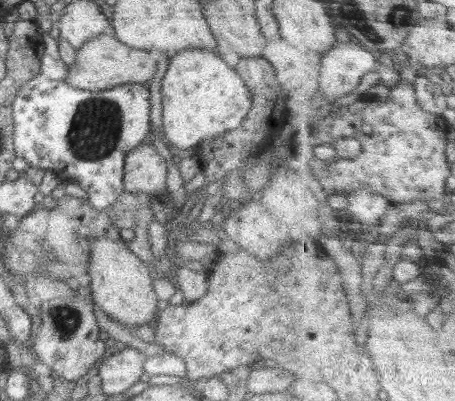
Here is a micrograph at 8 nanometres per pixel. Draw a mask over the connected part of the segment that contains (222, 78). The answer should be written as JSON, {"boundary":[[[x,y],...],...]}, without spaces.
{"boundary":[[[191,48],[172,54],[169,67],[161,81],[162,99],[162,138],[169,145],[175,145],[183,154],[188,149],[198,149],[206,140],[240,127],[245,116],[250,112],[252,99],[244,79],[229,67],[220,53],[205,48]]]}

